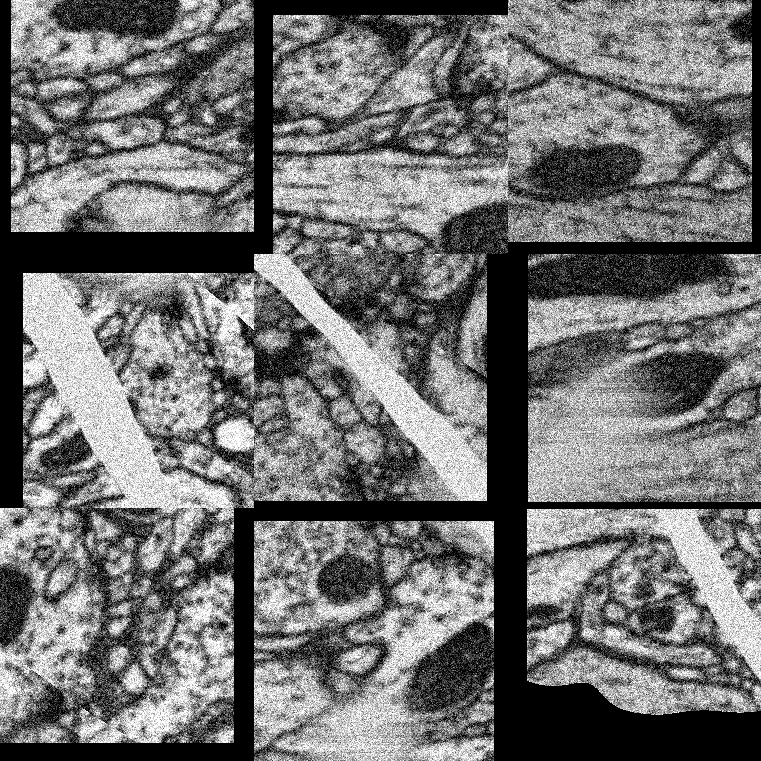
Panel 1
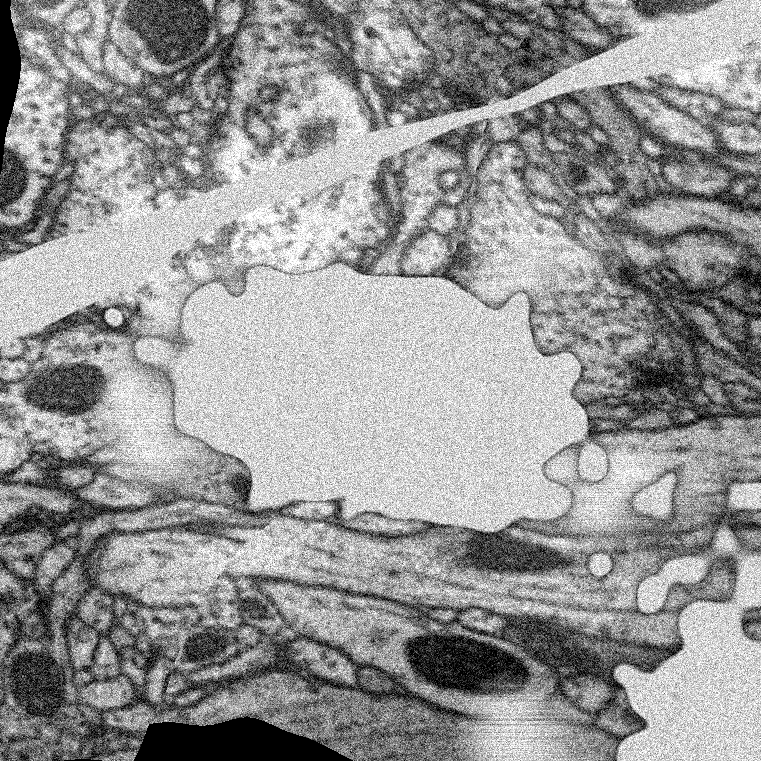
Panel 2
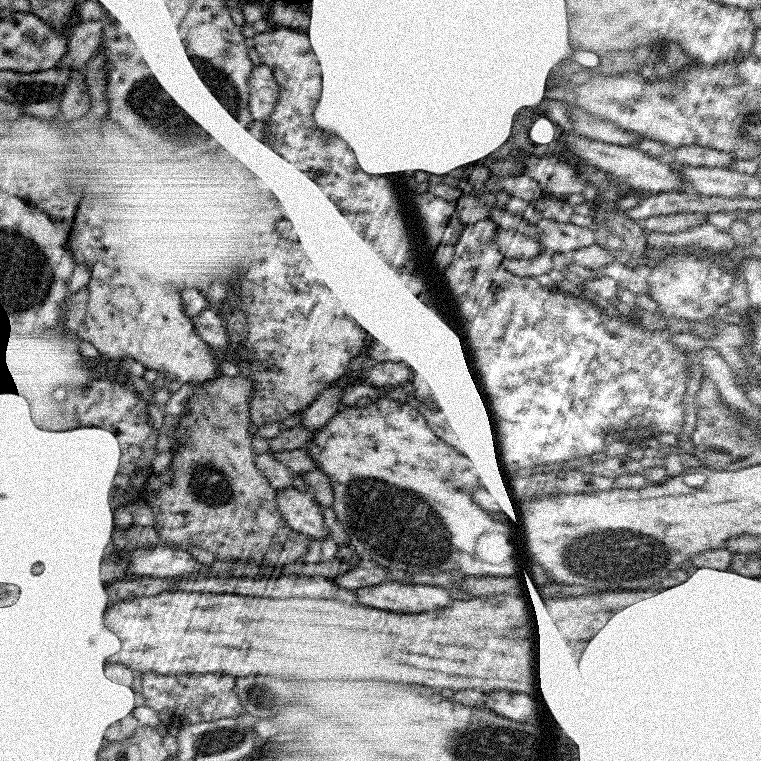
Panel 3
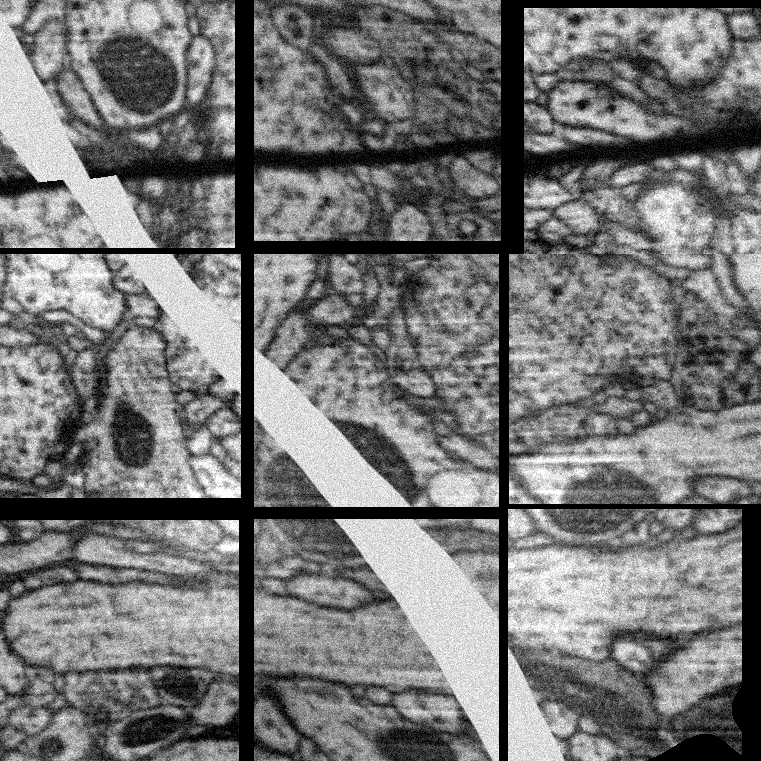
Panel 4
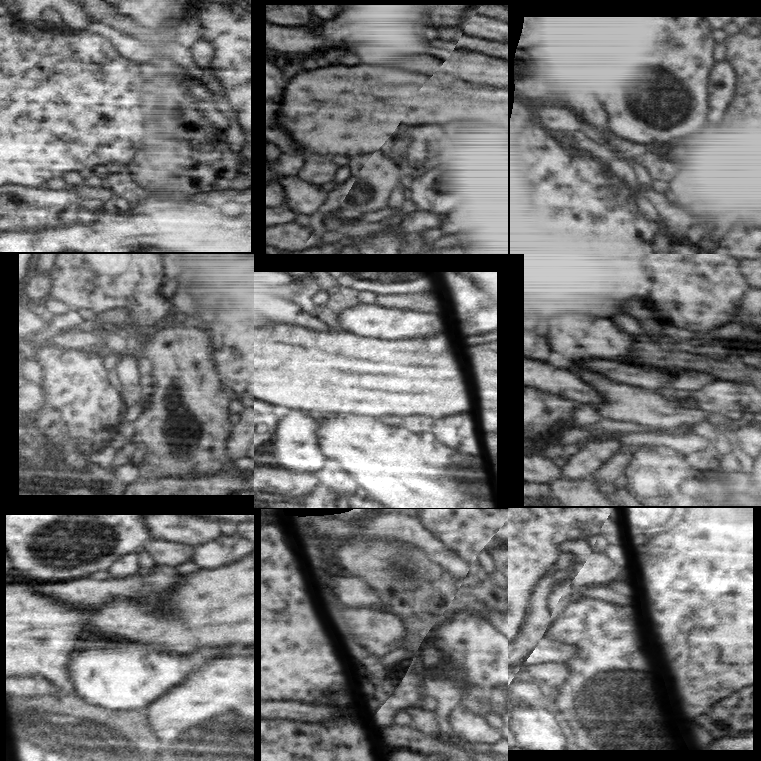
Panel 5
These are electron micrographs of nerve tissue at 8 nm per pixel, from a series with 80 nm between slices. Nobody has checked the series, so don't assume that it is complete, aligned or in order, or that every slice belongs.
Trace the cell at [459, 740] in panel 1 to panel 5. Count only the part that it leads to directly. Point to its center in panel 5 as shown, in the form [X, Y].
[371, 321]

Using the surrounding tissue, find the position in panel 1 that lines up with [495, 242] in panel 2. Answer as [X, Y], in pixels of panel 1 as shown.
[319, 461]

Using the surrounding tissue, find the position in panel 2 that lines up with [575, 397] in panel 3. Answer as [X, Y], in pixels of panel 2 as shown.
[603, 348]

